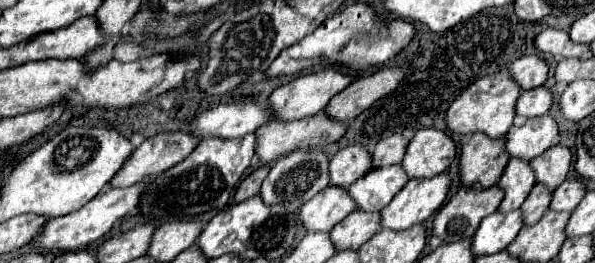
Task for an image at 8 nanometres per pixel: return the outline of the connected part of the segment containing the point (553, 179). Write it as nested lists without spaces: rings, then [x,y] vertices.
[[[557,144],[557,146],[551,146],[547,152],[543,152],[543,156],[537,156],[535,160],[531,160],[529,164],[537,174],[537,182],[547,184],[547,188],[555,190],[567,178],[571,160],[573,160],[571,150]]]

